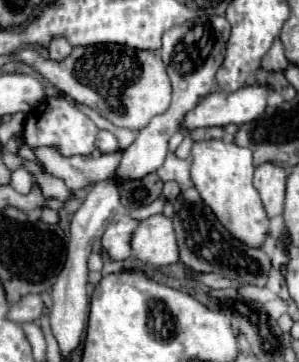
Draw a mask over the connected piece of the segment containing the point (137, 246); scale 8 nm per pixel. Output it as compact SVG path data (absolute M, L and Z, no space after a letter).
M161 213L143 219L131 237L131 249L139 261L155 267L177 263L179 251L171 219Z

